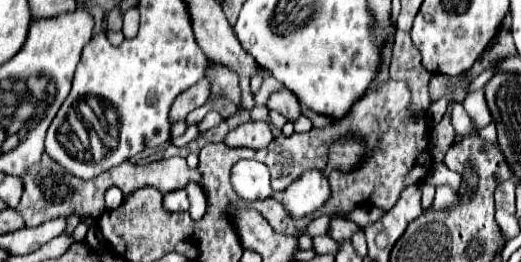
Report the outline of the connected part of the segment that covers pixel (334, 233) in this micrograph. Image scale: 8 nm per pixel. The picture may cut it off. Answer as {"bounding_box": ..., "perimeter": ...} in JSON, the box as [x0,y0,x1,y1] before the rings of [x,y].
{"bounding_box":[328,218,360,242],"perimeter":[[[332,218],[330,220],[330,228],[328,228],[328,236],[334,238],[336,242],[348,240],[356,230],[360,230],[354,222],[348,222],[344,218]]]}

